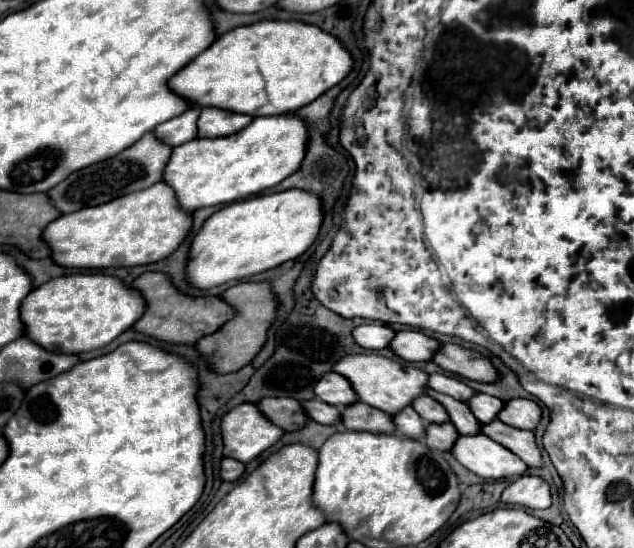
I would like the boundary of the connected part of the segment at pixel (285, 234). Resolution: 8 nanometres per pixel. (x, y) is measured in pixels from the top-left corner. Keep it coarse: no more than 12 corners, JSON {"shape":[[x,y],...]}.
{"shape":[[284,190],[232,202],[194,236],[202,290],[302,256],[320,196]]}

